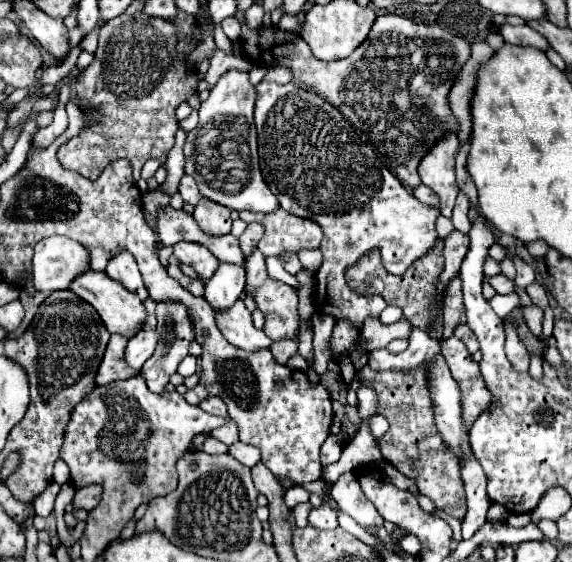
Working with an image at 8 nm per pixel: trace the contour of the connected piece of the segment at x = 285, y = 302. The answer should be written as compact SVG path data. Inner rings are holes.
M255 248L245 264L247 270L247 292L253 292L257 308L265 312L265 334L271 340L299 340L299 328L301 328L301 318L297 312L297 292L281 282L275 282L267 276L265 272L265 258L259 248Z

